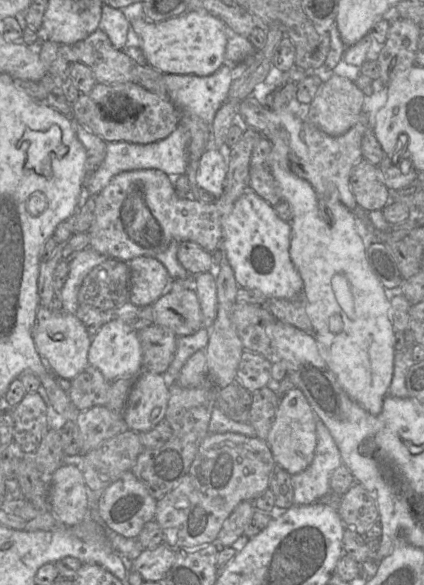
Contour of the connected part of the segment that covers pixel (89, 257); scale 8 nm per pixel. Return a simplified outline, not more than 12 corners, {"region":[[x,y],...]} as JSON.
{"region":[[89,247],[69,262],[60,291],[64,312],[75,315],[84,278],[106,256]]}

